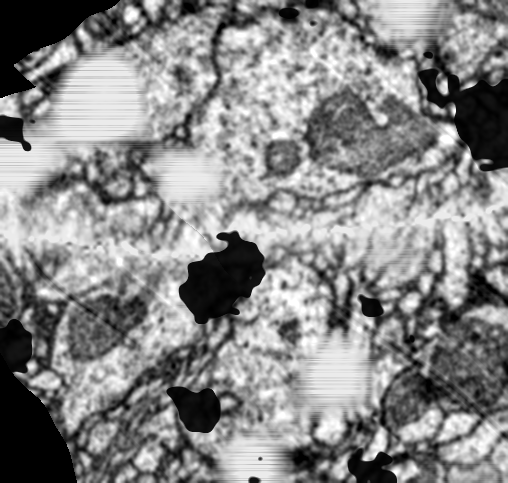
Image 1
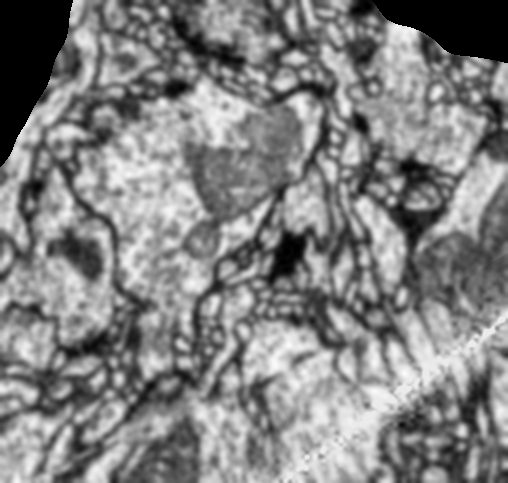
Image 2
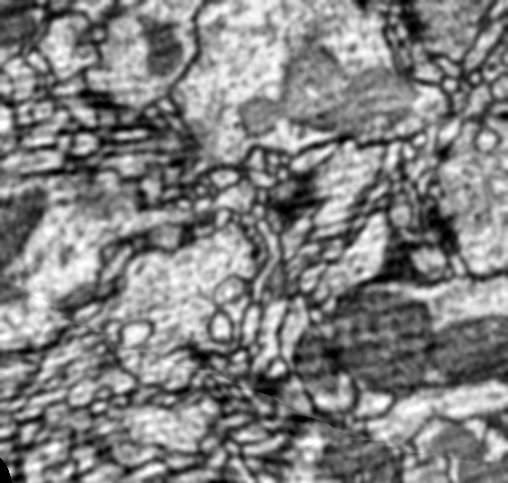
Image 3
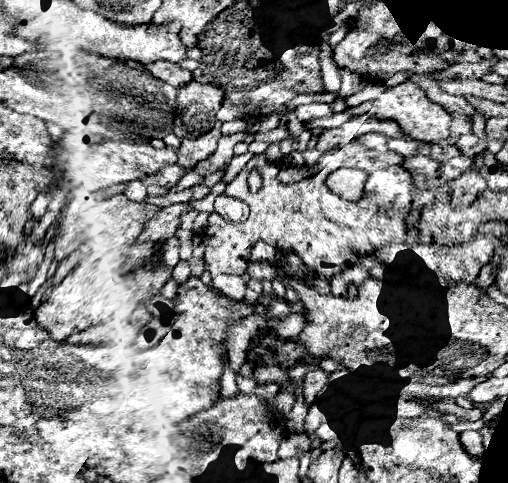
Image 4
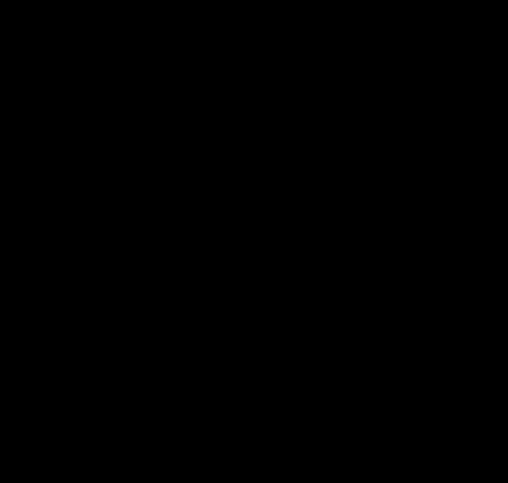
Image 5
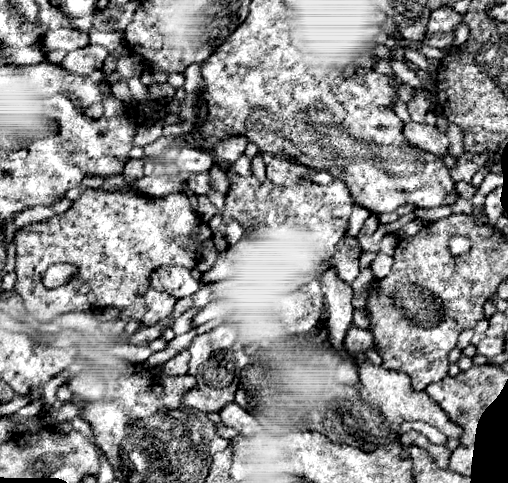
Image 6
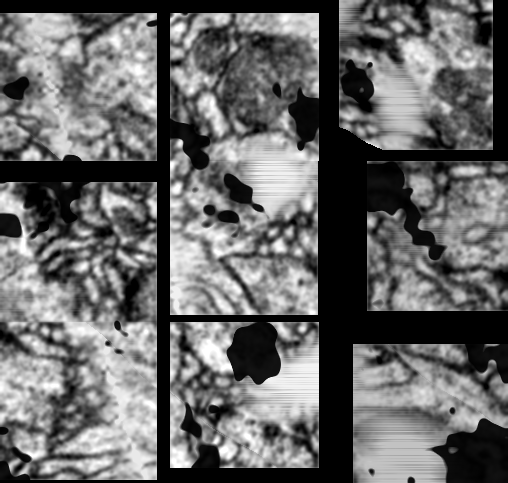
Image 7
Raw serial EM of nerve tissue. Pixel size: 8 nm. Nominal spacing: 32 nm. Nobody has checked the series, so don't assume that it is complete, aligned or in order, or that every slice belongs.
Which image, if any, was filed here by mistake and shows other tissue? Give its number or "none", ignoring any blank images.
none

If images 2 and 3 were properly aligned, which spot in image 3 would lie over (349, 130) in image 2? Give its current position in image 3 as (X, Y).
(434, 150)

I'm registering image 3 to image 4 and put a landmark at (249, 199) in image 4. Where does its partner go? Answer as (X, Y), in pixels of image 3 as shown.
(218, 308)

